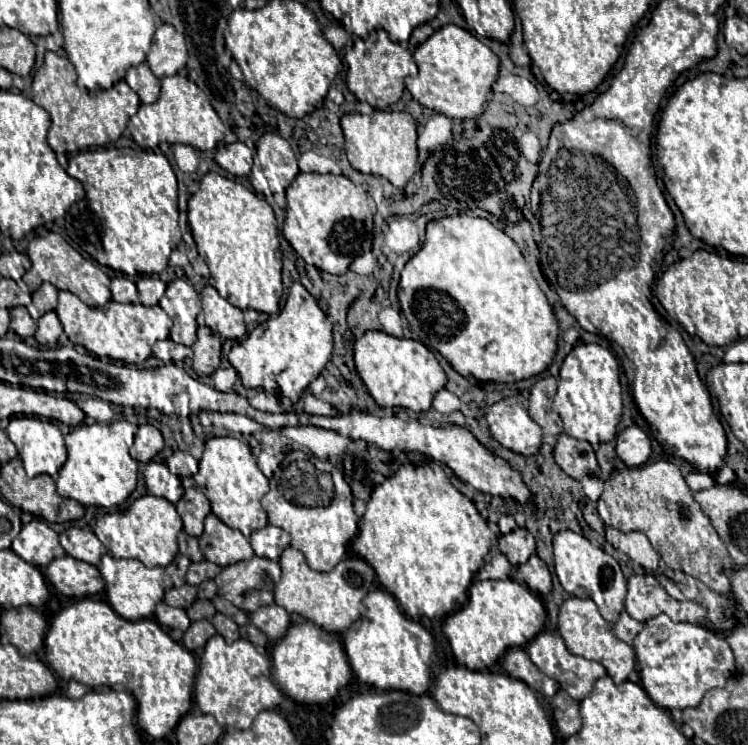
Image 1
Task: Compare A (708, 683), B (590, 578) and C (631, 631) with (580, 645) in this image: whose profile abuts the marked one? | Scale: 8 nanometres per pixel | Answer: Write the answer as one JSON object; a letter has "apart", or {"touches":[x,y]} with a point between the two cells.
{"A":{"touches":[635,657]},"B":{"touches":[596,606]},"C":{"touches":[620,638]}}

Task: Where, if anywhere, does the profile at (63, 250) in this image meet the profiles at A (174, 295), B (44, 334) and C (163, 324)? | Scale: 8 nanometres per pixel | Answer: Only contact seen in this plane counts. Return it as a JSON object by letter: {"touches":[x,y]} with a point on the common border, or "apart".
{"A":"apart","B":"apart","C":{"touches":[82,300]}}

